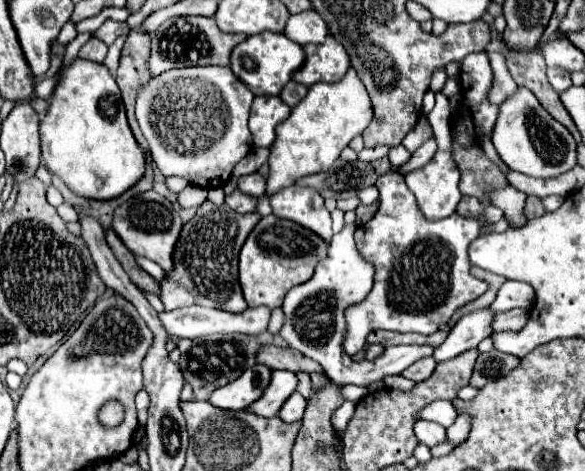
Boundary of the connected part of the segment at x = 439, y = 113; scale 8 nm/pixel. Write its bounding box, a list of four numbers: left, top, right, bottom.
[405,91,461,221]

